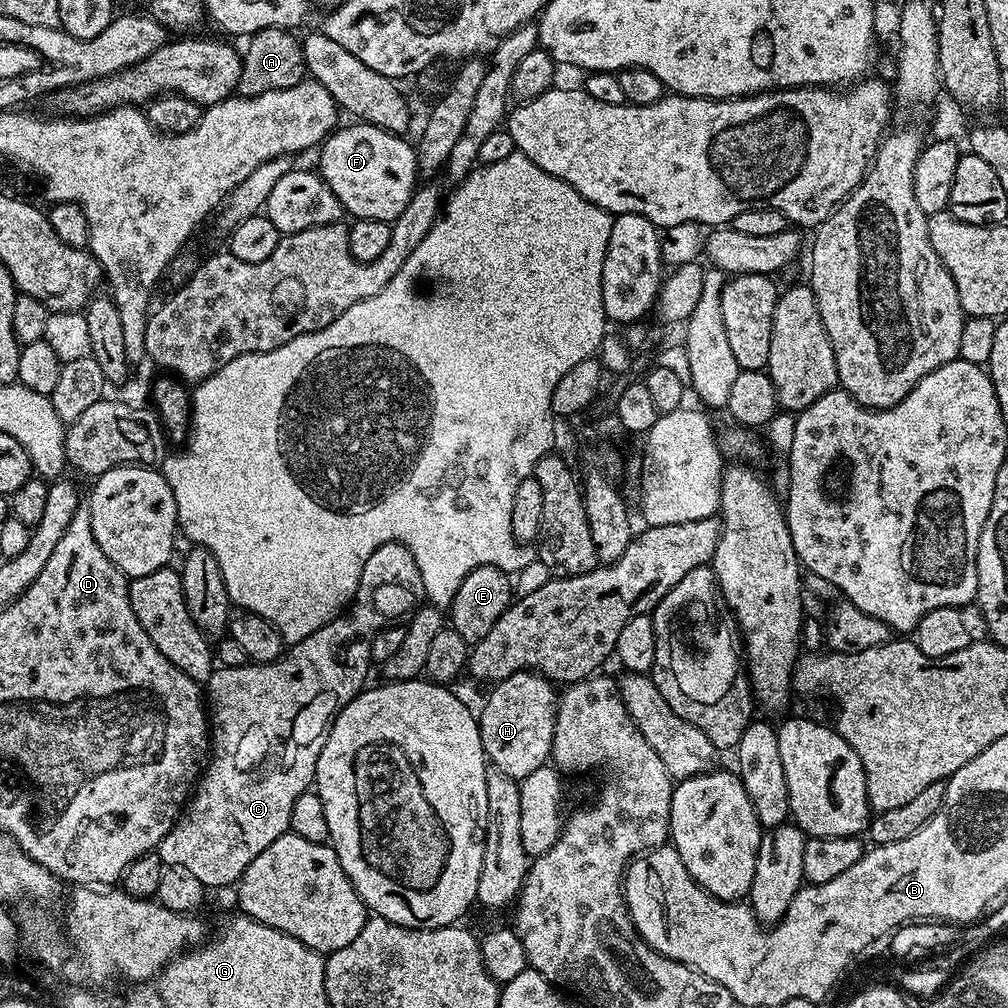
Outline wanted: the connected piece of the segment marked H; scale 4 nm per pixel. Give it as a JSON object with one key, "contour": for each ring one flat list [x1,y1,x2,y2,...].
{"contour":[[531,670,513,672,493,688,496,689,489,694,484,709,478,712,484,755,495,771,519,782,549,763,558,692,553,681]]}

